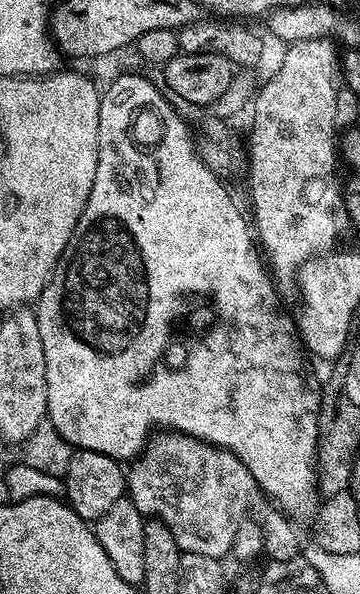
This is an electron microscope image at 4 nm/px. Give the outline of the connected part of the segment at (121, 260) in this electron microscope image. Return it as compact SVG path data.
M126 73L123 77L116 78L107 89L101 90L96 179L92 179L92 191L88 191L88 203L84 203L84 211L76 223L72 239L66 244L62 258L58 260L58 265L50 274L44 291L36 302L40 343L44 343L44 367L48 387L46 416L49 424L54 424L55 431L70 447L100 451L100 455L108 455L123 463L133 462L145 449L155 427L162 431L187 433L189 437L232 451L244 463L244 467L248 467L255 486L261 492L263 489L275 501L271 502L290 521L309 522L317 513L320 504L318 473L315 469L317 419L323 402L320 385L318 389L317 383L310 378L310 369L306 366L307 354L304 352L295 318L286 314L286 309L278 298L279 290L252 236L252 225L247 214L246 217L242 214L242 209L234 202L233 195L222 186L225 185L223 178L203 163L196 141L190 138L190 129L186 126L185 119L166 102L167 94L159 89L138 73Z

